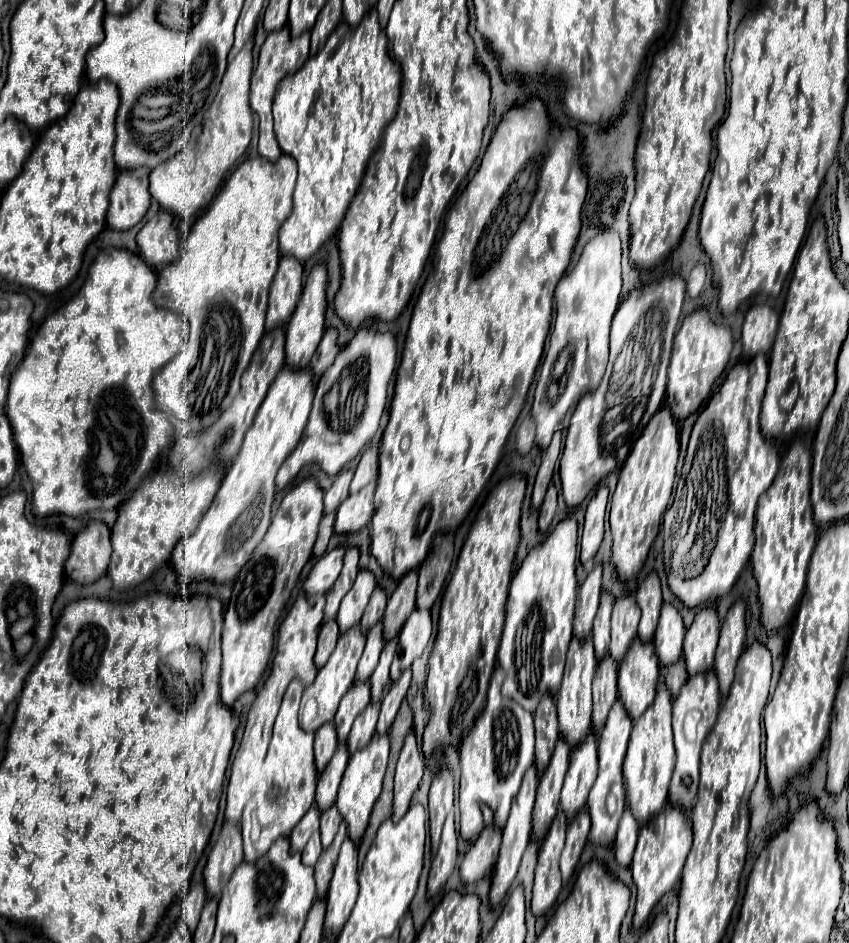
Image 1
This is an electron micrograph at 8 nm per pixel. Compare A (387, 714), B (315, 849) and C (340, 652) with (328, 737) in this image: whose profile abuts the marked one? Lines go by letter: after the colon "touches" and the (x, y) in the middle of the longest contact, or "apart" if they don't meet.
A: apart
B: apart
C: touches (322, 725)

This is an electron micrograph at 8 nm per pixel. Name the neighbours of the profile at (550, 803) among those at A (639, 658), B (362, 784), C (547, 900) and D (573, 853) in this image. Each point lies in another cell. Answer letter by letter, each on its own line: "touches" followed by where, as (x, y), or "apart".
A: apart
B: apart
C: touches (549, 826)
D: apart

